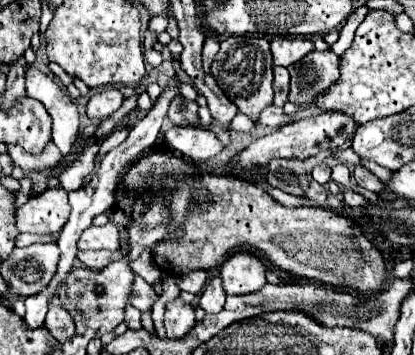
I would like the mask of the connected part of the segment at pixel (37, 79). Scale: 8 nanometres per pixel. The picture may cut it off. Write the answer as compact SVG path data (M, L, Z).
M35 68L27 72L27 96L39 100L53 118L53 144L63 156L71 156L79 144L79 110L67 96L65 88Z

